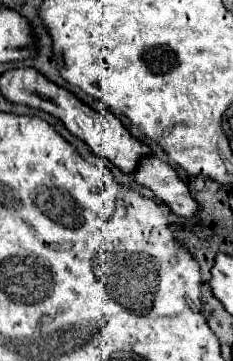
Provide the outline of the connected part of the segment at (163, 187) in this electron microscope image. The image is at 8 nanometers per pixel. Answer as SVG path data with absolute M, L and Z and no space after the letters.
M144 156L132 172L134 182L150 188L154 196L164 202L178 216L192 216L198 204L190 196L188 186L178 178L176 170L156 156Z

